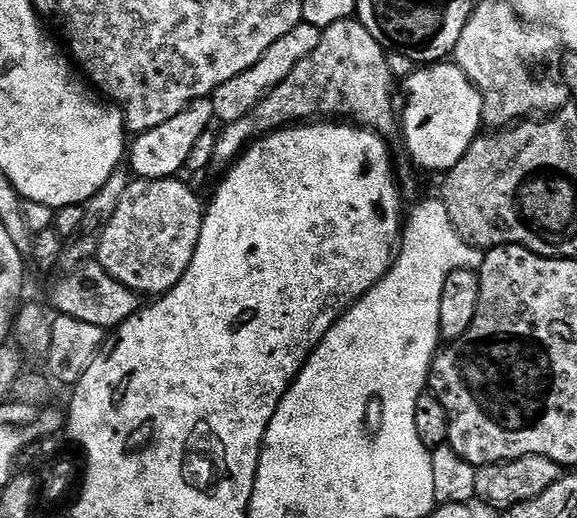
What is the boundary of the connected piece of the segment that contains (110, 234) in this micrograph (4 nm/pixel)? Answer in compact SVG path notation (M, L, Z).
M180 178L167 180L133 179L122 194L121 201L114 216L100 232L96 244L95 259L122 286L143 294L148 298L159 298L173 288L186 274L190 266L190 258L194 258L194 250L198 246L198 234L202 234L205 205L200 204L196 192L188 184L183 184Z

